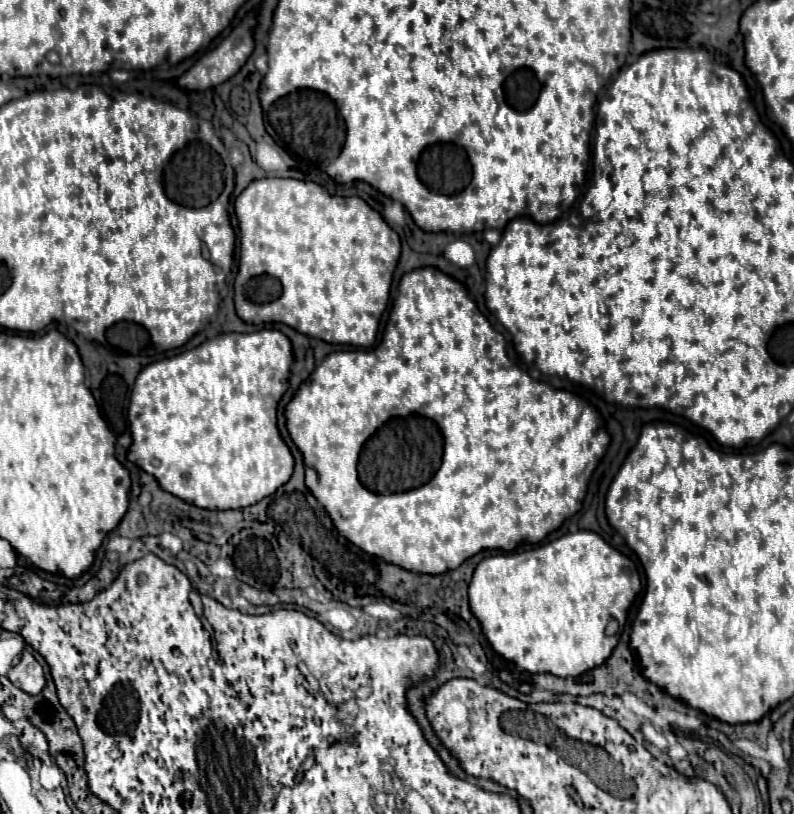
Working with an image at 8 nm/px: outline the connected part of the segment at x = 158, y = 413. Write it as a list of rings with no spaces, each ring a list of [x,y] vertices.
[[[263,329],[263,331],[255,331],[255,333],[225,333],[211,341],[201,343],[195,349],[183,351],[171,359],[161,359],[157,363],[147,365],[135,381],[131,403],[129,403],[129,423],[131,423],[131,435],[133,435],[129,459],[133,463],[137,463],[141,469],[145,469],[147,473],[151,473],[165,491],[169,491],[197,507],[203,507],[203,509],[241,509],[241,507],[249,507],[253,503],[273,495],[293,475],[293,455],[291,455],[287,443],[281,439],[279,429],[277,429],[277,405],[279,405],[285,389],[289,387],[291,363],[293,363],[293,347],[291,347],[291,341],[287,339],[287,335],[283,335],[277,329]]]

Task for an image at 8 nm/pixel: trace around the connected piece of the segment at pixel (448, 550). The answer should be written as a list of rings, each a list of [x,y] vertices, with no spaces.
[[[421,267],[405,273],[399,283],[399,295],[393,303],[383,339],[375,351],[335,351],[327,355],[325,361],[299,387],[297,395],[285,409],[285,417],[289,435],[305,457],[305,483],[317,501],[327,509],[337,531],[341,531],[351,543],[369,555],[377,555],[407,571],[429,575],[457,569],[465,559],[483,549],[515,551],[525,543],[543,541],[551,531],[561,527],[565,519],[581,509],[587,483],[603,459],[607,445],[611,443],[611,437],[593,405],[583,401],[579,395],[557,391],[543,381],[535,381],[527,371],[513,365],[513,361],[507,357],[505,337],[497,333],[483,317],[475,301],[469,297],[465,285],[435,267]]]

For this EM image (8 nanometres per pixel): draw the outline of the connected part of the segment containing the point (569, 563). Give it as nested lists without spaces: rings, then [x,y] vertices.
[[[595,531],[567,533],[535,549],[513,555],[485,557],[469,583],[469,605],[479,619],[491,647],[529,673],[553,673],[557,677],[577,677],[601,665],[615,649],[619,635],[605,635],[609,619],[625,623],[627,609],[641,591],[641,577],[635,563],[613,549]]]

